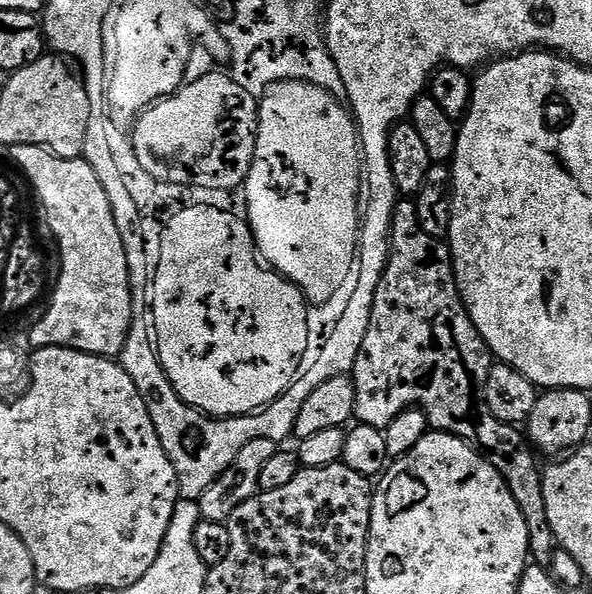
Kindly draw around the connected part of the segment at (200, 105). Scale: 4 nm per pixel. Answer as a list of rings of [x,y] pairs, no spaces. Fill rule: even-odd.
[[[225,72],[204,73],[200,79],[187,82],[171,97],[163,98],[149,106],[138,121],[132,137],[133,156],[143,156],[143,162],[150,165],[153,174],[167,185],[208,185],[228,187],[240,181],[254,162],[255,143],[258,138],[258,99],[234,82]],[[196,155],[196,167],[190,168],[187,159]]]

